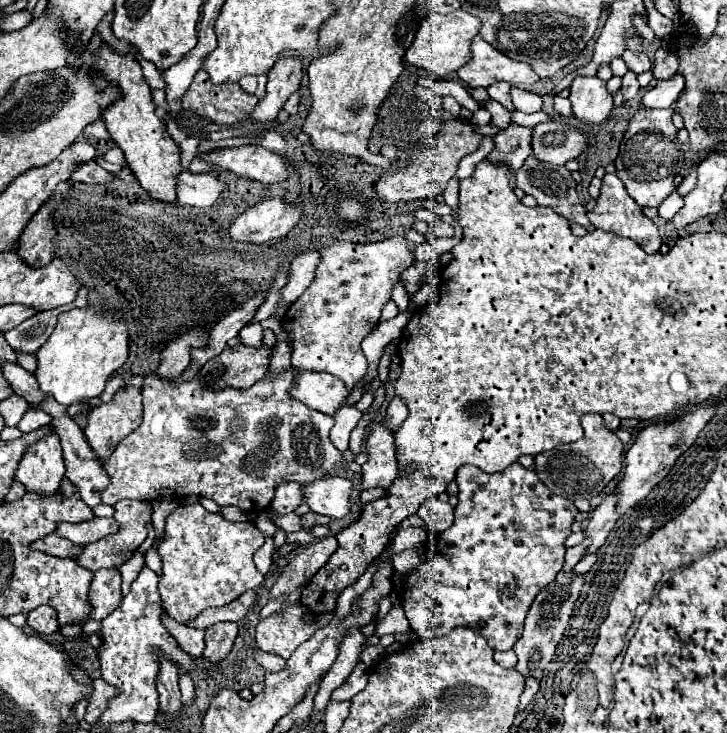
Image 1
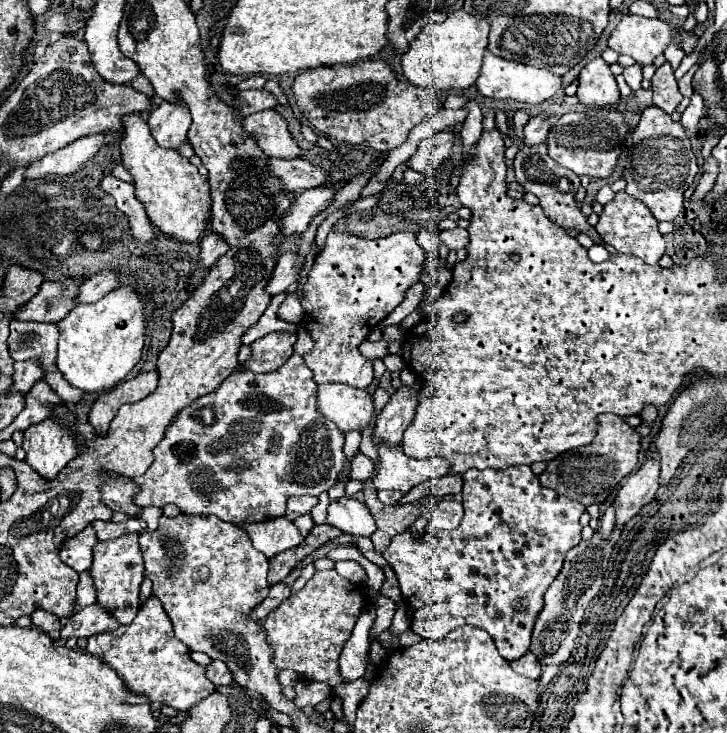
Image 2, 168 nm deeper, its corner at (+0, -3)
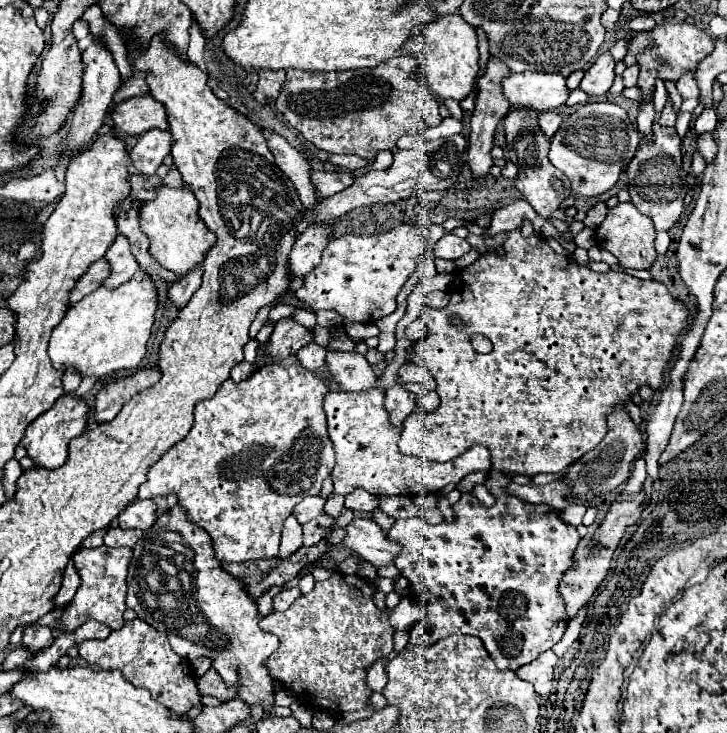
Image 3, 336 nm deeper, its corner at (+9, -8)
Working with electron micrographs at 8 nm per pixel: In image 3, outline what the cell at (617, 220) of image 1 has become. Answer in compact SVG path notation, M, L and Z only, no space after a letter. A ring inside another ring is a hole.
M619 203L617 207L609 209L605 221L597 227L597 245L613 253L623 269L649 269L657 259L657 251L653 247L655 235L657 231L647 215L639 213L633 203Z

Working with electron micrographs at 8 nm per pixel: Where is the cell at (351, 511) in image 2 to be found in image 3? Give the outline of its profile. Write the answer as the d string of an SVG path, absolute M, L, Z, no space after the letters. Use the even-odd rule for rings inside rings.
M353 519L353 523L347 527L343 545L361 555L375 569L393 565L401 551L401 545L397 541L389 541L387 533L371 519Z

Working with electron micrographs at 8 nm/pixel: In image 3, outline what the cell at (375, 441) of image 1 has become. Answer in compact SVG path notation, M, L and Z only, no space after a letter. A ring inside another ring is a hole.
M393 385L387 389L387 397L385 397L385 407L391 413L391 423L403 425L405 417L415 409L417 405L417 395L413 395L411 391L407 391L401 385Z

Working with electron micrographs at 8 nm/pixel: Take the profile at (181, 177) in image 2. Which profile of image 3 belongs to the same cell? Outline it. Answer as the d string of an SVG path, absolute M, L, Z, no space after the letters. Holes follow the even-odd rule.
M161 185L157 189L157 199L143 203L139 209L139 221L143 233L151 241L151 255L175 275L187 275L191 269L199 267L207 251L215 245L217 237L205 227L199 217L199 203L191 189L169 189Z

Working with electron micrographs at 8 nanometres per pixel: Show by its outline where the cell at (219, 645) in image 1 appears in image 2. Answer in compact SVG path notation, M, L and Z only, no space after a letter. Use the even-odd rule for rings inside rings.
M212 660L212 664L206 666L206 672L208 672L208 678L214 682L214 686L222 686L222 684L232 684L234 682L232 672L220 660Z

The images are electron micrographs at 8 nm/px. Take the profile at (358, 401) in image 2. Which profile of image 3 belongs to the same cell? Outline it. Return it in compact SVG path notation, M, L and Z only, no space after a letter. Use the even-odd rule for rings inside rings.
M371 387L365 391L331 391L325 397L325 413L327 413L327 433L333 443L337 463L333 469L333 493L349 495L353 489L361 487L371 495L405 495L419 497L427 493L439 493L449 483L459 483L463 477L475 471L491 469L491 453L487 447L473 445L467 453L447 461L427 461L427 457L411 457L399 453L397 441L401 435L401 427L393 427L389 421L389 413L383 405L385 391L379 387Z

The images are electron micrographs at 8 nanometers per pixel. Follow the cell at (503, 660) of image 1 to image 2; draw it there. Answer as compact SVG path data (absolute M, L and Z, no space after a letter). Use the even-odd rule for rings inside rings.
M526 652L522 658L510 662L510 666L514 668L514 672L524 674L524 676L534 678L534 680L540 676L540 668L542 668L540 662L538 662L538 658L536 658L532 652Z

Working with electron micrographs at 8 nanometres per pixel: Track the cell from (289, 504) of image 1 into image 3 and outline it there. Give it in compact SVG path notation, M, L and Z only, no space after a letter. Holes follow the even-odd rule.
M307 497L305 501L301 501L295 509L293 509L293 515L297 517L299 523L307 523L319 515L323 515L325 507L325 499L323 497Z

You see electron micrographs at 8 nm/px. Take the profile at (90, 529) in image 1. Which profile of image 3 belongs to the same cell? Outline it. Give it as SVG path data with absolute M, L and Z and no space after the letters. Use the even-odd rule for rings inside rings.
M111 527L105 535L105 545L109 547L135 547L139 537L143 535L141 529L121 529L121 527Z

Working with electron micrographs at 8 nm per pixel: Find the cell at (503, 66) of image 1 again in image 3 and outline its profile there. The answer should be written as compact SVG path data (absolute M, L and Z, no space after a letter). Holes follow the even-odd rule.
M511 73L503 79L503 91L511 105L525 105L539 113L565 105L569 97L567 79L559 73Z

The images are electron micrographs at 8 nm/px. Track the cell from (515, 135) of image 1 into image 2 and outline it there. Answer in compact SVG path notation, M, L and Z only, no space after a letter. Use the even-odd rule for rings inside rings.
M542 116L532 118L522 130L524 132L524 146L532 148L536 144L542 144L548 136L548 130L550 130L550 122L546 118L542 118Z

